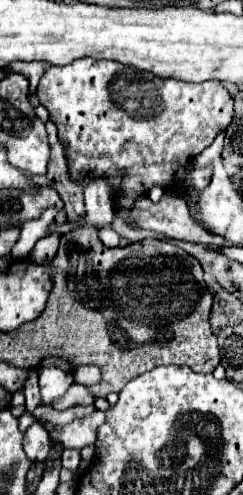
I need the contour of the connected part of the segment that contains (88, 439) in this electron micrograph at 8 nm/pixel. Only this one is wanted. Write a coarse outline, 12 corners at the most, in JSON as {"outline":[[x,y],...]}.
{"outline":[[105,411],[75,419],[51,433],[68,449],[93,445]]}

